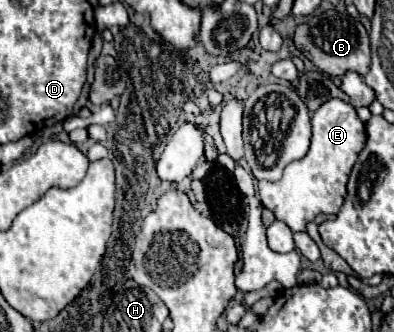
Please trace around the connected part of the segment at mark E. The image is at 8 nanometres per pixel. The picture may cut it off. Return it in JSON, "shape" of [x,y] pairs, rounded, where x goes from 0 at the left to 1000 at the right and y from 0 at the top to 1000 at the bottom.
{"shape":[[[868,298],[827,304],[827,316],[817,316],[792,346],[792,437],[782,467],[761,485],[736,491],[721,509],[711,545],[655,551],[665,617],[685,630],[706,666],[721,666],[741,696],[777,696],[777,678],[797,666],[807,642],[853,648],[873,617],[883,527],[924,437],[929,389],[904,328]]]}

